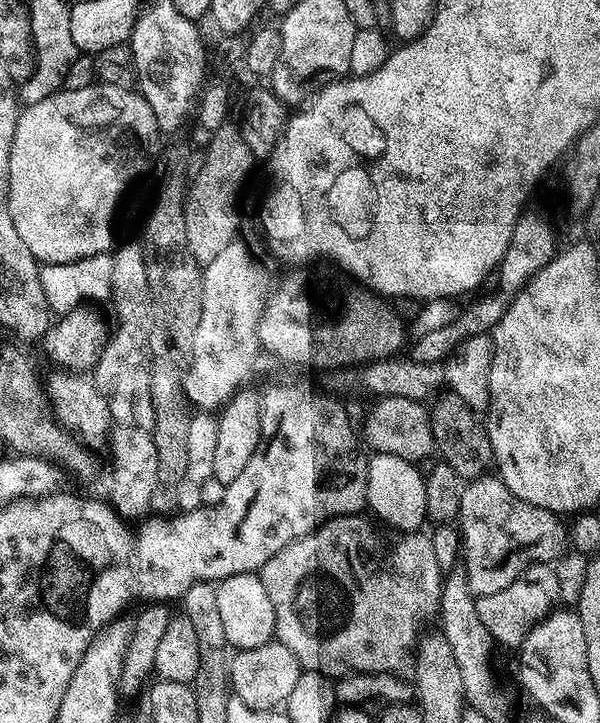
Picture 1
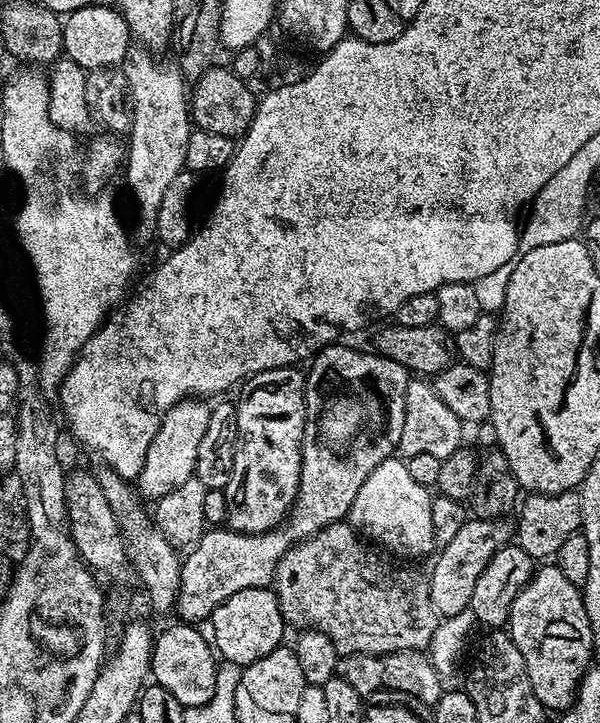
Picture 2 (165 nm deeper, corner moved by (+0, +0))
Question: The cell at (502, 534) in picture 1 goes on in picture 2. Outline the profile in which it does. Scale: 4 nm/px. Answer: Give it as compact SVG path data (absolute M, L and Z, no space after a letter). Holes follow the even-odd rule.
M465 519L462 530L447 546L439 549L438 555L431 561L432 572L428 576L430 600L434 602L437 617L445 618L462 614L470 608L474 594L474 582L478 582L478 574L486 570L486 564L499 548L503 548L510 540L510 528L504 522L495 520Z

